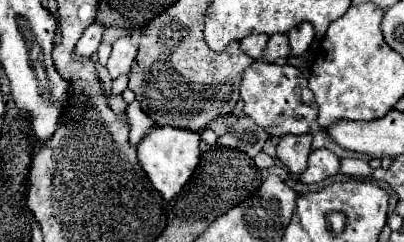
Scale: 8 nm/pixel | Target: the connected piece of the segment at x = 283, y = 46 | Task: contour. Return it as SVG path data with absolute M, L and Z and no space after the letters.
M275 34L269 38L267 42L267 48L263 50L261 54L261 60L263 62L275 62L277 58L283 58L283 56L289 56L289 46L287 46L287 36L285 34Z

